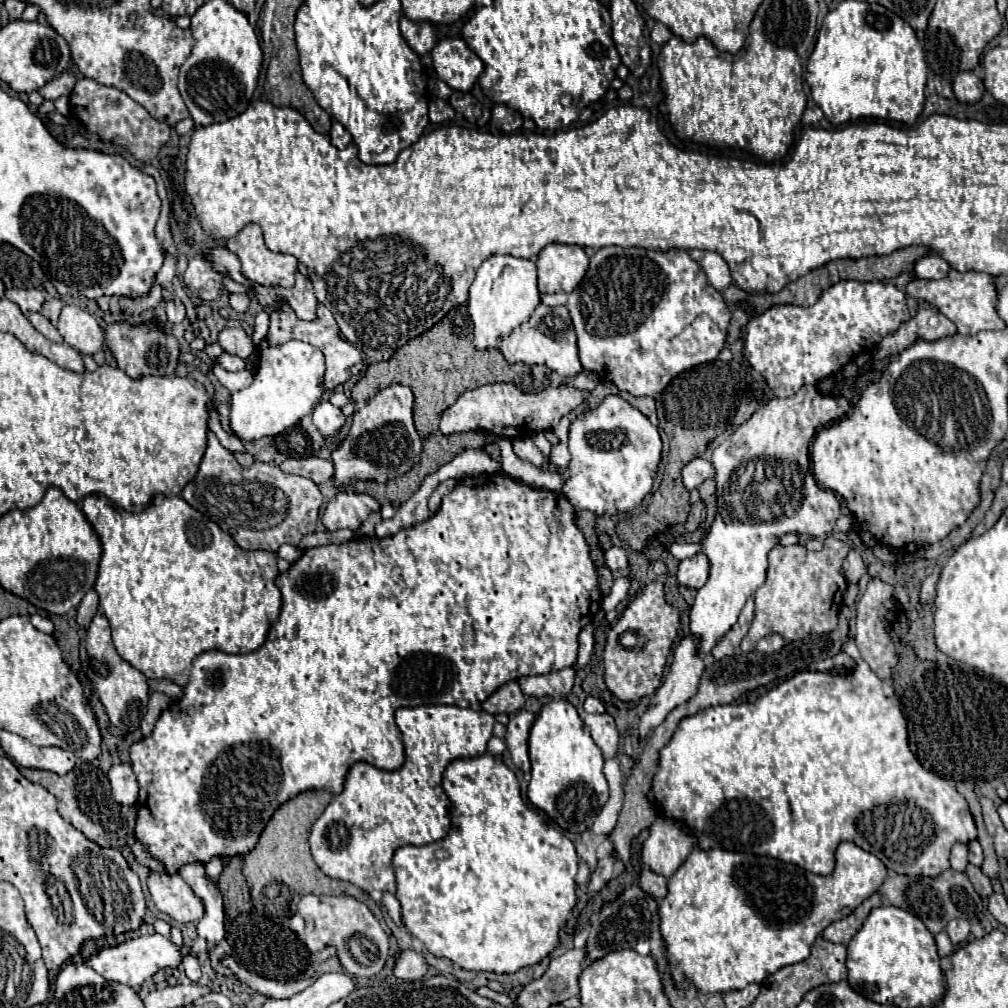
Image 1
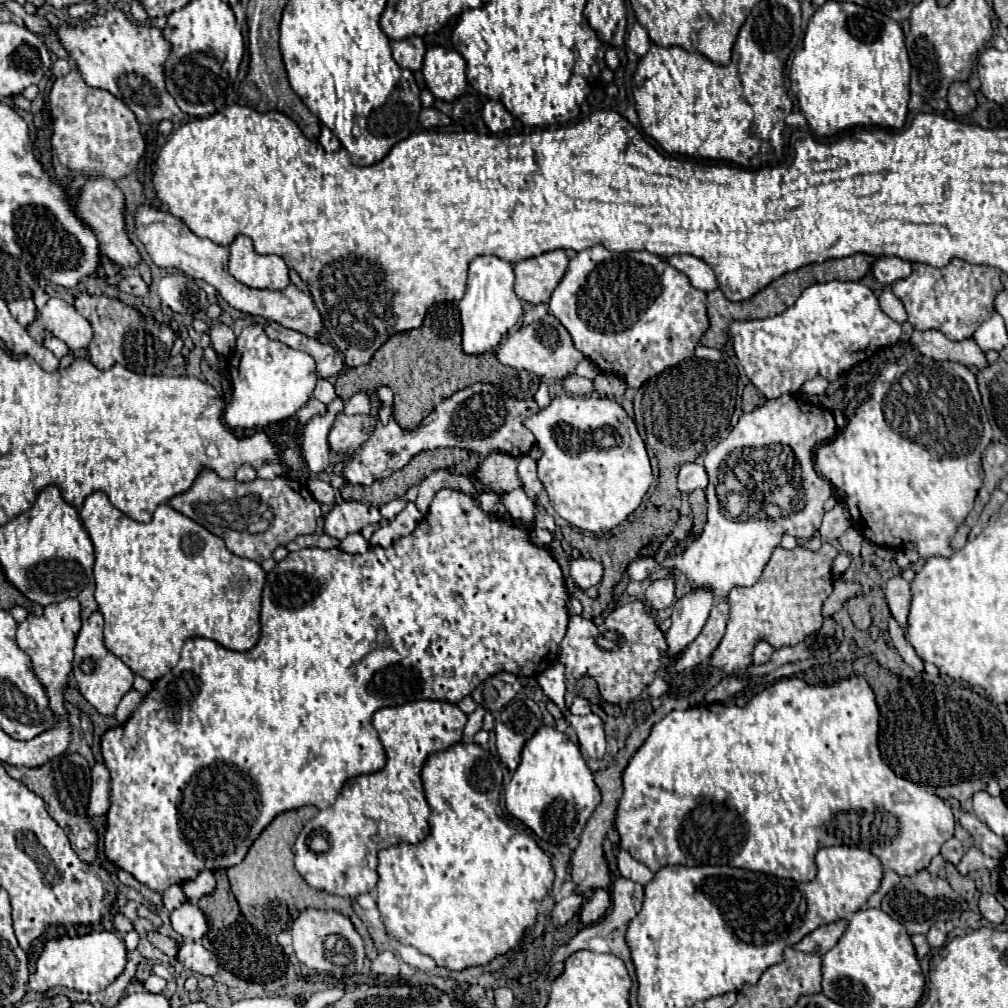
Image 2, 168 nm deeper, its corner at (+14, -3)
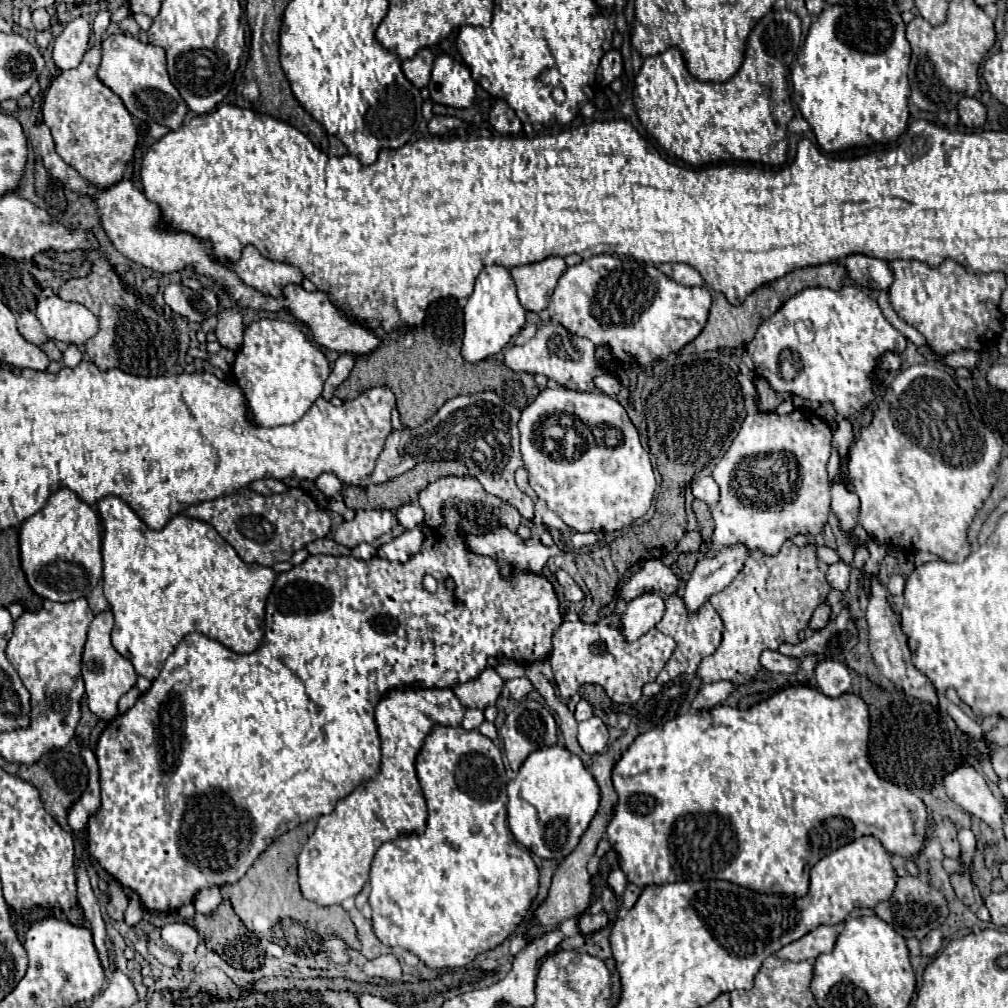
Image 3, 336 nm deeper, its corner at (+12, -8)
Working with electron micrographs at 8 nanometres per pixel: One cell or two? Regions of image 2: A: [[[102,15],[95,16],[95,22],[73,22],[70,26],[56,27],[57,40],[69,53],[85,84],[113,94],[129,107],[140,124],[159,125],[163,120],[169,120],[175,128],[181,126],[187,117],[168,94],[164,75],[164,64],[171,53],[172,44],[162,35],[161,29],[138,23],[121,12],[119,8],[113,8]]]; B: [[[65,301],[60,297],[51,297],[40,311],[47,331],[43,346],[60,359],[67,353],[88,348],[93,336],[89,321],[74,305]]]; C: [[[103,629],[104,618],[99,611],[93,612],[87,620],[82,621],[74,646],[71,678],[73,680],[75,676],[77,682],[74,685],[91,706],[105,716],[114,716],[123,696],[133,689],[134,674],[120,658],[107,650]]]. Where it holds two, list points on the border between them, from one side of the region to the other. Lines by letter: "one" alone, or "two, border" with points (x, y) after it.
A: one
B: two, border (47, 334), (49, 333), (60, 339), (70, 352)
C: one

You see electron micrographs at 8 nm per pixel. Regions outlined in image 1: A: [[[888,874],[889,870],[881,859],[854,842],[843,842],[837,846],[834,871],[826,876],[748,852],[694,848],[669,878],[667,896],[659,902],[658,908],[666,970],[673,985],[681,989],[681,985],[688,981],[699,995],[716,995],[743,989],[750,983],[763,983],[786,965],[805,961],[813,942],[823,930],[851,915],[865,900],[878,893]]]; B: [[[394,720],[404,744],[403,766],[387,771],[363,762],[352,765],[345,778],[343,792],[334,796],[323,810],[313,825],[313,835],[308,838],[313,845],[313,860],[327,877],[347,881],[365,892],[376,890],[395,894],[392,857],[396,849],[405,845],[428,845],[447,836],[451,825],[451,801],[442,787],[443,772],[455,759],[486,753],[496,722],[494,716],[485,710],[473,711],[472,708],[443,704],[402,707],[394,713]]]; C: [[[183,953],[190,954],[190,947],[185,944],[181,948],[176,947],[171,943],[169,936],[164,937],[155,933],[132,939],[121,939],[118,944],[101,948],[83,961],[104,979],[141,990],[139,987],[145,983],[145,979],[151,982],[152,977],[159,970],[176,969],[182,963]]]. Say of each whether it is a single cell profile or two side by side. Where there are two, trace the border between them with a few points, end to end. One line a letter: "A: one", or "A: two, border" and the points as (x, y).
A: one
B: one
C: one

